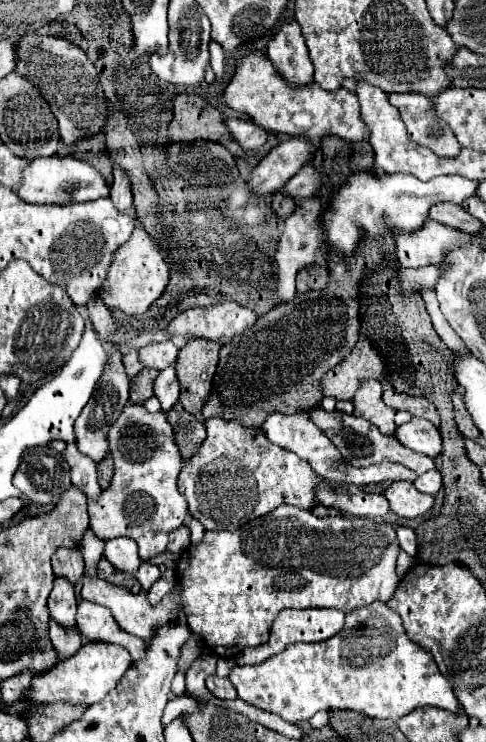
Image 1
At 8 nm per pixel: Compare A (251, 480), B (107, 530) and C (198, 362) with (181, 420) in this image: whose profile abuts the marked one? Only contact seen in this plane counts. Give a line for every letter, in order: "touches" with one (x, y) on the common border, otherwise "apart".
A: touches (201, 442)
B: touches (174, 438)
C: touches (188, 411)

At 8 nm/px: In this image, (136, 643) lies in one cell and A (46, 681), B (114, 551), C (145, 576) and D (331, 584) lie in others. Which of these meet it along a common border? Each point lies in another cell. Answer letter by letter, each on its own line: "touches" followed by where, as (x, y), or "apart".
A: touches (116, 644)
B: apart
C: apart
D: touches (115, 619)

